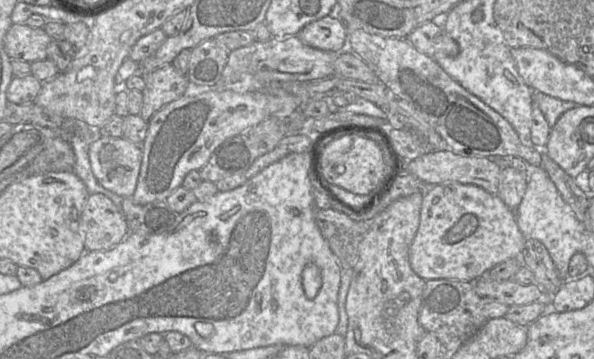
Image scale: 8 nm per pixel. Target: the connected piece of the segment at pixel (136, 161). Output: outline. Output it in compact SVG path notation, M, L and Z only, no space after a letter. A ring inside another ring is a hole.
M97 134L89 143L88 154L99 184L123 198L134 194L143 160L141 144Z

